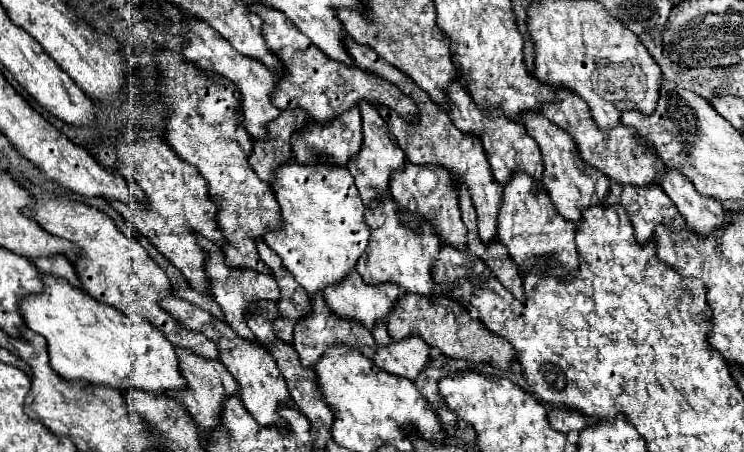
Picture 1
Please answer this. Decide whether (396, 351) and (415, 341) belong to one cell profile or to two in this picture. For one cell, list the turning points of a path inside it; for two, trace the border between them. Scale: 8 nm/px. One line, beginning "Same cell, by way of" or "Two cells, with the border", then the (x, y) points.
Same cell, by way of (405, 349)

